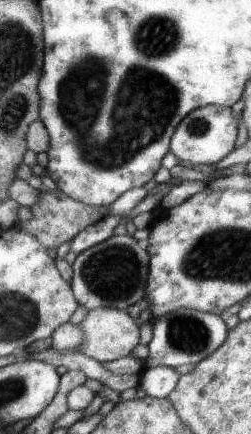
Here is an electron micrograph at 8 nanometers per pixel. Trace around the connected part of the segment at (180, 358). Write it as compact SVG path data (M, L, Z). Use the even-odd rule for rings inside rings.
M179 308L175 312L169 312L158 318L152 328L152 339L147 345L149 357L144 361L146 368L153 366L176 368L185 363L195 365L221 347L229 333L224 316L200 312L191 308Z

